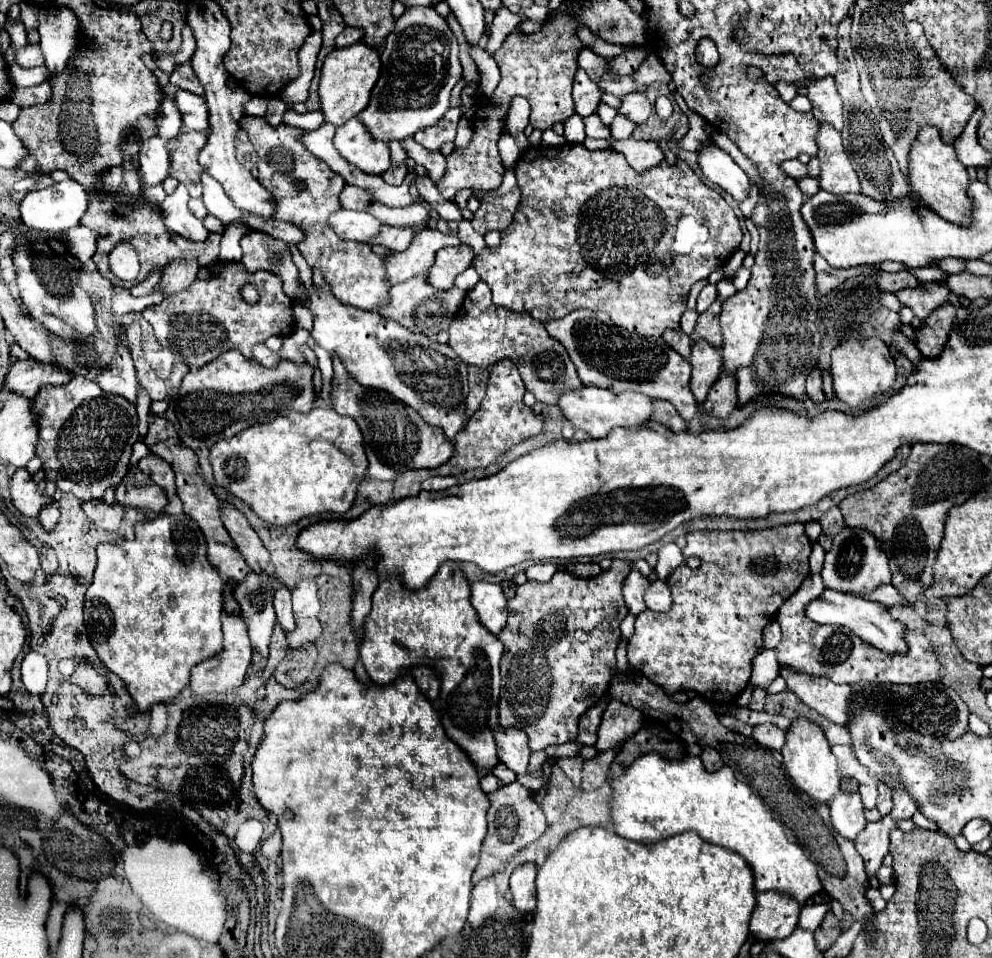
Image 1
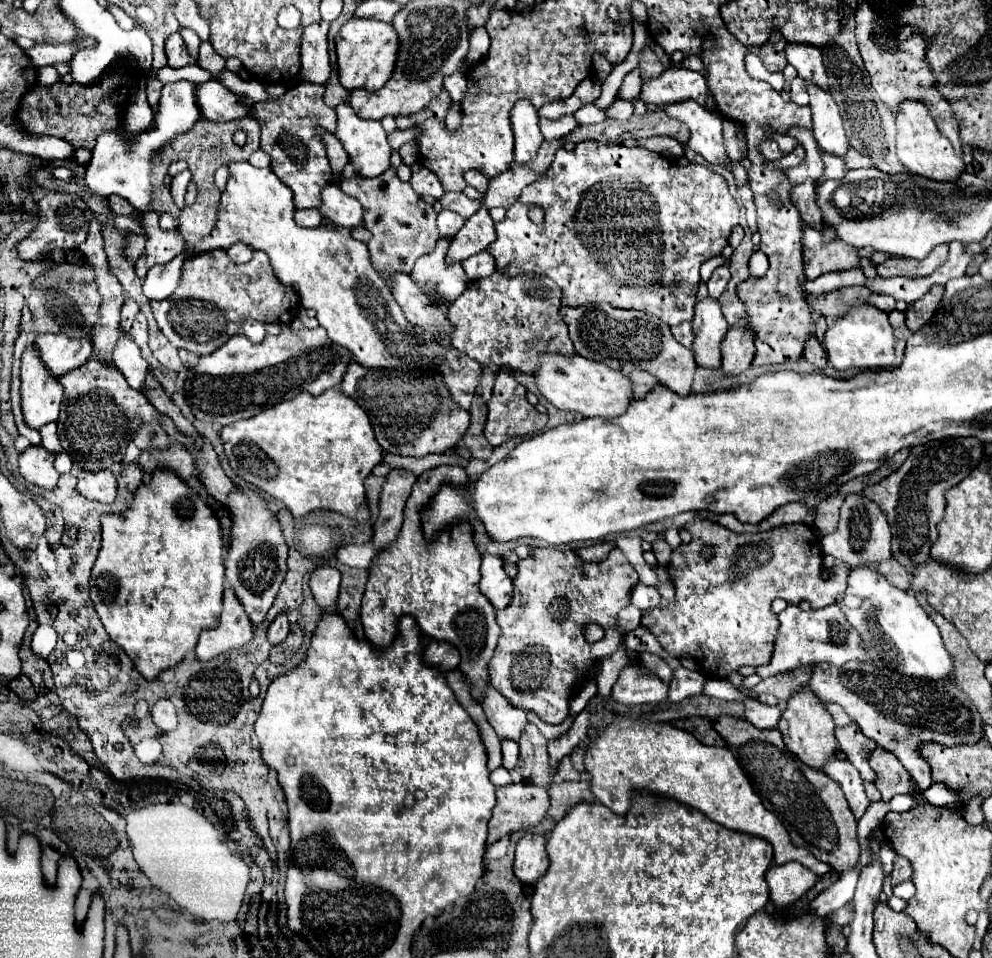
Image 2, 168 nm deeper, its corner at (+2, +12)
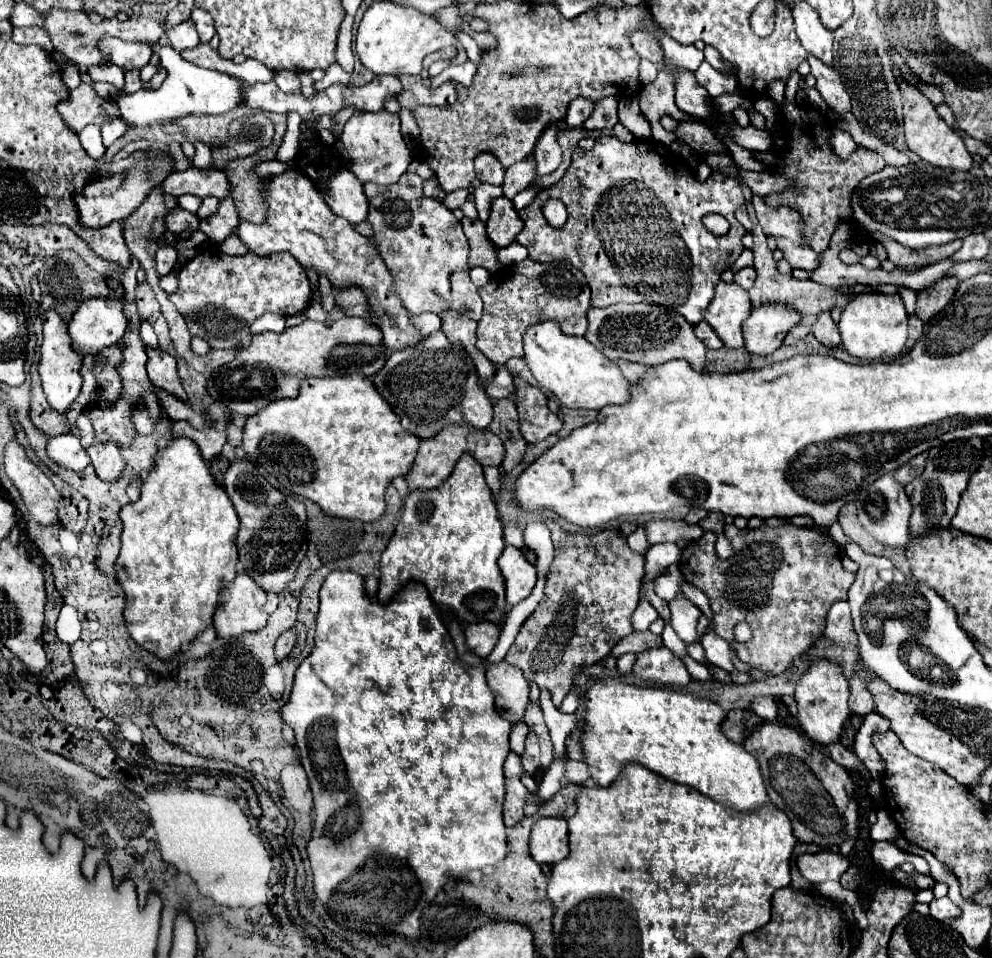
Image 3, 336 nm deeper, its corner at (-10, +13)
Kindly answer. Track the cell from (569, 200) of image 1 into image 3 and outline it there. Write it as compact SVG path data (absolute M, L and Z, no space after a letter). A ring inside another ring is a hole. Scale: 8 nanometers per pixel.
M603 136L597 138L593 150L589 152L583 148L575 148L571 166L567 168L565 176L553 188L541 190L535 200L521 210L521 220L525 226L517 234L515 242L525 246L529 250L529 258L535 262L567 260L575 268L579 268L587 278L587 284L591 288L591 306L595 308L605 308L617 302L661 304L679 312L695 326L703 320L703 312L709 306L709 300L713 300L713 292L721 272L731 268L731 264L743 252L741 238L745 236L745 228L735 218L735 210L741 206L745 206L745 198L741 192L741 180L737 176L711 172L705 182L699 182L695 174L687 170L687 162L683 160L683 156L671 152L659 142L647 140L647 146L635 146L625 144L613 136ZM635 184L639 184L637 188L645 188L645 192L609 192L617 186ZM551 192L557 192L553 196L561 198L561 202L567 206L569 220L563 228L549 226L541 214L541 206L545 204L545 200L551 198ZM711 212L727 218L727 222L731 224L727 234L715 236L705 228L703 216ZM685 248L691 258L691 268L687 274Z

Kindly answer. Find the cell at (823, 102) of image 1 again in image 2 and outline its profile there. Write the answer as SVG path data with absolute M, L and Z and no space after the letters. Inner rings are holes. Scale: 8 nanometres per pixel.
M789 43L785 47L785 51L787 51L787 61L799 71L799 77L813 81L827 91L827 73L823 67L821 49L817 49L813 45Z

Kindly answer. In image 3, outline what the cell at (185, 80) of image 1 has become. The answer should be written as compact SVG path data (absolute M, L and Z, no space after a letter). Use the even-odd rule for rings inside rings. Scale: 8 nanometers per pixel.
M185 20L185 22L177 24L175 28L171 28L167 32L167 42L171 44L171 48L175 48L179 52L195 48L199 44L199 36L197 36L195 24L191 20Z

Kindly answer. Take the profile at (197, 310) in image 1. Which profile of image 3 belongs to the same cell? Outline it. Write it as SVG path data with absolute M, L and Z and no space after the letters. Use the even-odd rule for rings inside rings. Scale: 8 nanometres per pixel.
M203 248L179 270L179 292L169 300L185 318L191 336L203 338L211 348L241 348L249 340L251 324L265 312L295 316L311 304L311 288L305 270L283 252L273 256L227 256L219 248Z

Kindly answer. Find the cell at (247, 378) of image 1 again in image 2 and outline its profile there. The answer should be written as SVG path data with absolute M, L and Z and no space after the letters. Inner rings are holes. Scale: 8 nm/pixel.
M281 325L279 335L265 335L261 343L251 343L245 335L239 335L239 337L231 337L225 345L221 345L217 353L199 359L199 363L189 371L189 377L185 381L185 399L199 421L207 421L215 425L231 425L235 421L249 419L279 401L295 397L301 391L309 391L311 395L321 395L323 391L337 387L351 359L353 355L345 347L333 345L325 329L321 327L317 329L303 327L299 331L293 331L289 325Z

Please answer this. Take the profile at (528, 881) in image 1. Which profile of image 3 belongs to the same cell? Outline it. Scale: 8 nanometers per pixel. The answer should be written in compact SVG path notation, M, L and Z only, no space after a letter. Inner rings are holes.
M541 818L529 838L531 856L537 864L557 864L569 854L567 822L563 818Z

